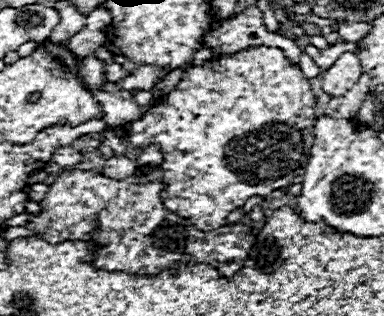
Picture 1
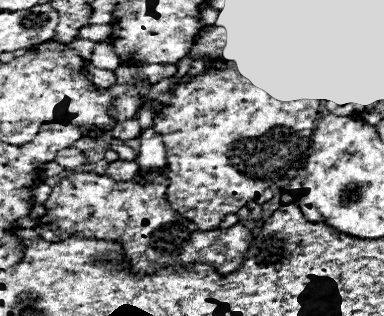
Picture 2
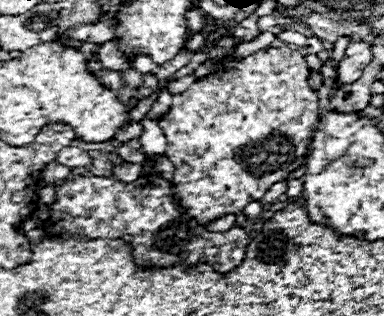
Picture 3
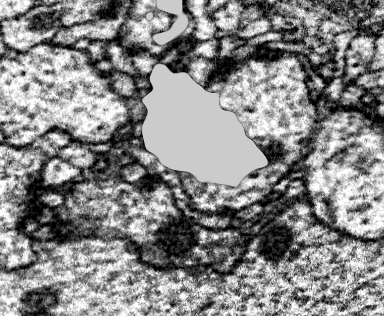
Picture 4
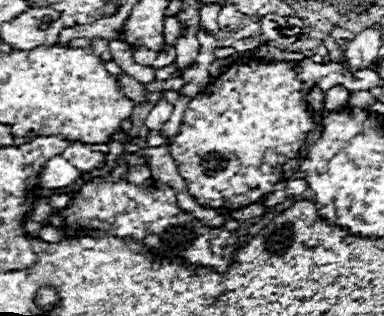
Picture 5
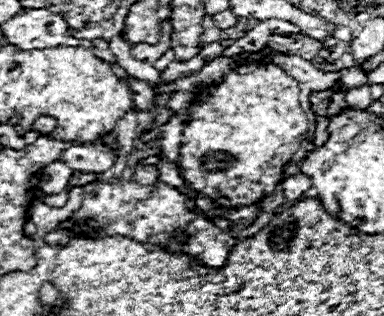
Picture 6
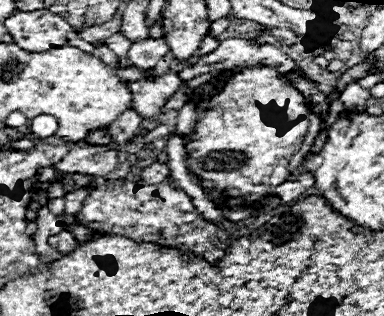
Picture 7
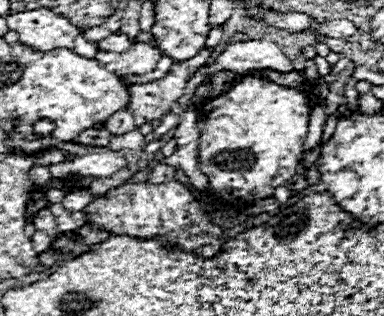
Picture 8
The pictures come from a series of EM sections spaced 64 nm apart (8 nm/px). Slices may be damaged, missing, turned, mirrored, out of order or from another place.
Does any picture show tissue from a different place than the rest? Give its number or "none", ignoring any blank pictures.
none

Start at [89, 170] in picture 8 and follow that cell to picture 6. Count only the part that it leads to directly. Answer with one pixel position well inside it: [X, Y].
[82, 158]

